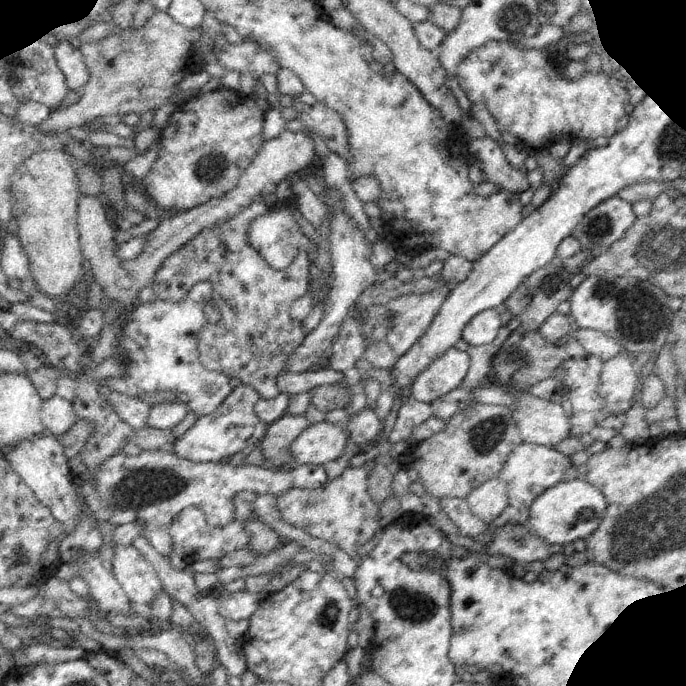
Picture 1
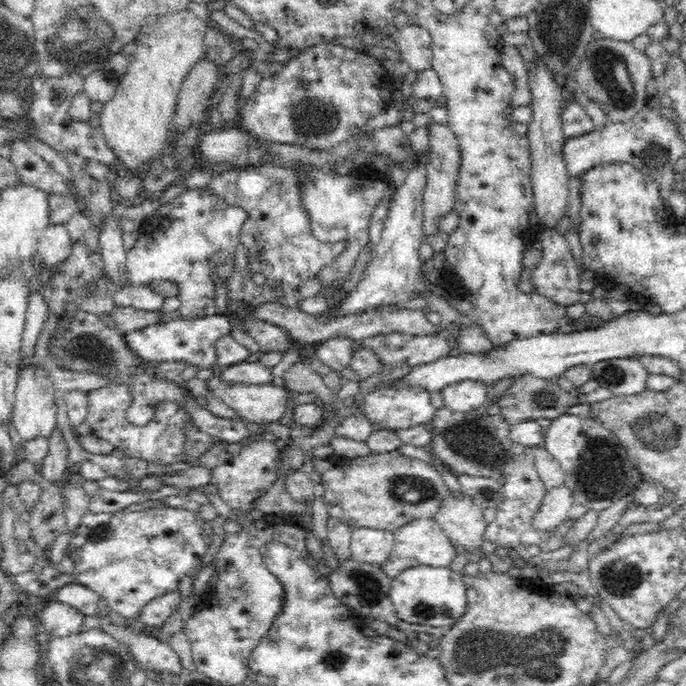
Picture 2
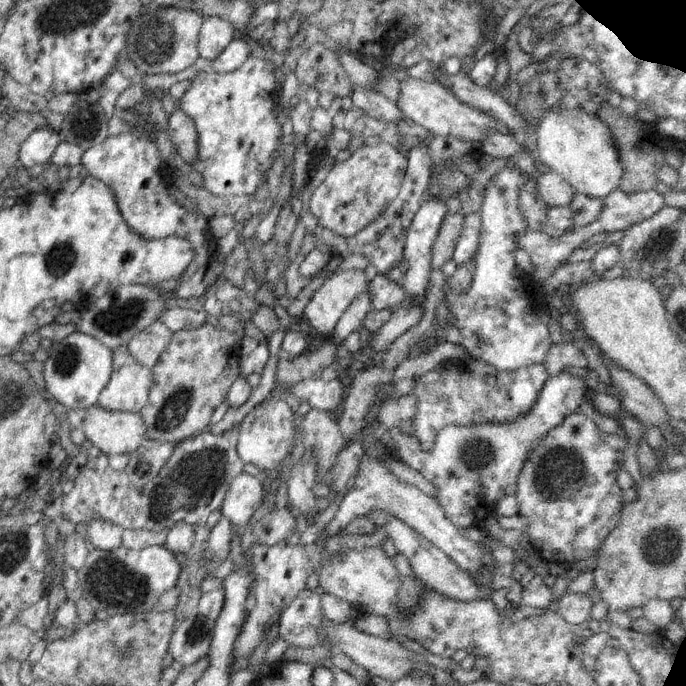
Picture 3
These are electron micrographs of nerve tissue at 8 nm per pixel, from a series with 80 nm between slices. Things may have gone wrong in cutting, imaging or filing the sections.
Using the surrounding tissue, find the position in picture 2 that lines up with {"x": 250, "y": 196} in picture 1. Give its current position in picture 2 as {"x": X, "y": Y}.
{"x": 336, "y": 163}

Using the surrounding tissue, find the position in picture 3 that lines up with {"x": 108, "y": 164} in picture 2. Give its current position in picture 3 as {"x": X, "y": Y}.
{"x": 603, "y": 273}

